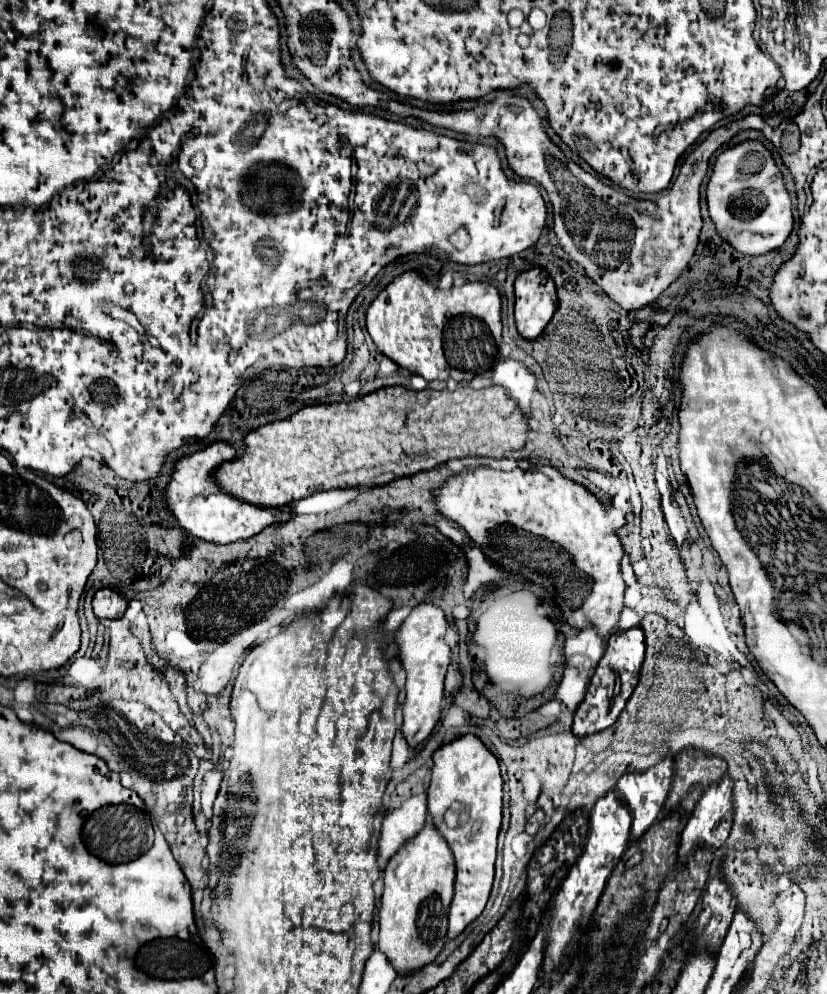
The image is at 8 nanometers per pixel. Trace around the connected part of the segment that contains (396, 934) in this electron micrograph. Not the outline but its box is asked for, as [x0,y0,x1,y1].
[378,819,454,975]

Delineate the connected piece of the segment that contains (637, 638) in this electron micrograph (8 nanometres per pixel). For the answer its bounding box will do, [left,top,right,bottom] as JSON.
[590,627,644,727]

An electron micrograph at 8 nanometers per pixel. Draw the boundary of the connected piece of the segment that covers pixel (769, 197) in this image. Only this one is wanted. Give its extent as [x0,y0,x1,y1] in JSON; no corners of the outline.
[706,139,794,255]

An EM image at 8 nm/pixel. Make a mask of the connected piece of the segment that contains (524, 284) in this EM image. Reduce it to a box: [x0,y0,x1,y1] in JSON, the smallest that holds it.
[516,269,556,339]

